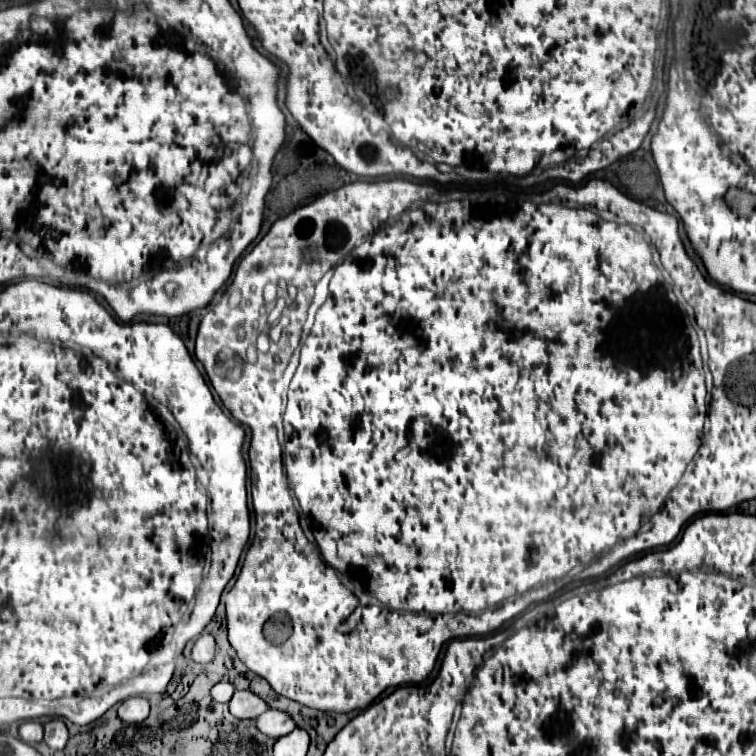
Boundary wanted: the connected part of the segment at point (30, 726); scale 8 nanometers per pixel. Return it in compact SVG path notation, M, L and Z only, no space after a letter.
M24 722L20 726L20 738L28 744L42 742L42 724L40 722Z

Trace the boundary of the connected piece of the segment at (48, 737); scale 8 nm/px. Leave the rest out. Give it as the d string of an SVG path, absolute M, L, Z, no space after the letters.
M54 718L48 724L44 724L44 742L52 750L64 750L68 742L68 728L60 718Z

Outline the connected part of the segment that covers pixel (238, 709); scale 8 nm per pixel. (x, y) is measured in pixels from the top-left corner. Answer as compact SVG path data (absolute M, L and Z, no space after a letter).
M246 690L234 692L232 700L228 702L228 708L230 708L230 714L234 718L240 718L240 720L242 718L252 718L254 720L258 714L268 710L268 706L266 706L266 702L262 698L258 698L252 692L246 692Z

